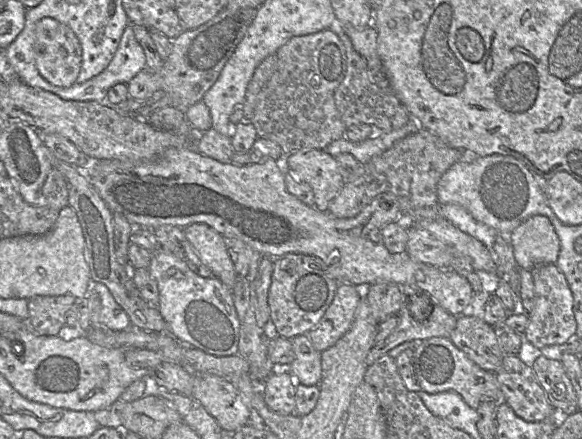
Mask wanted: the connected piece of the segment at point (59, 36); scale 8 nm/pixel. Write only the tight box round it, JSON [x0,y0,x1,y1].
[34,19,82,87]

